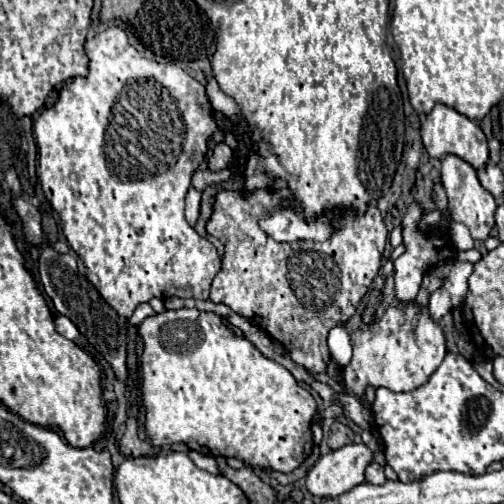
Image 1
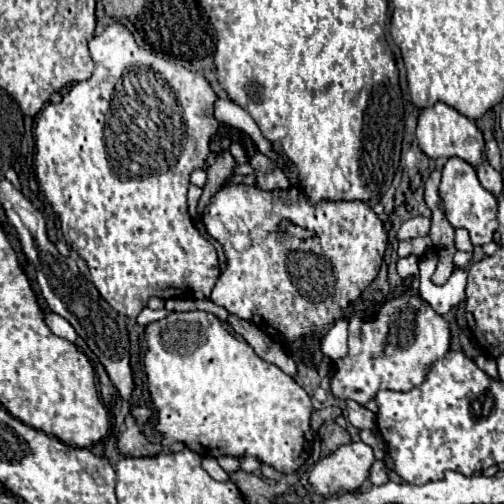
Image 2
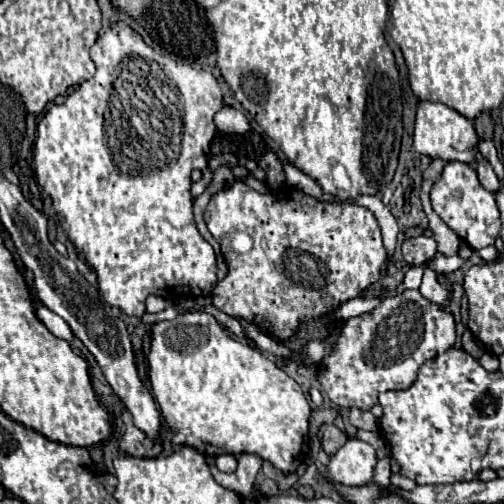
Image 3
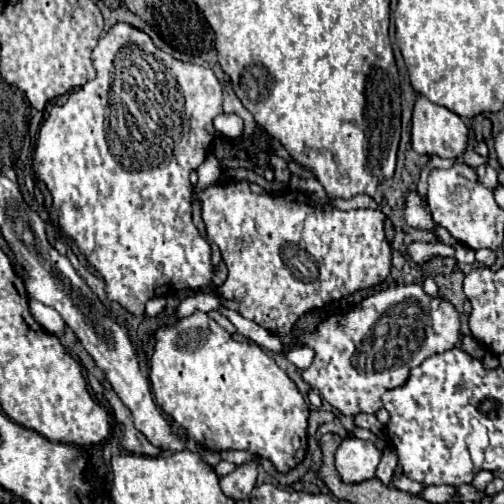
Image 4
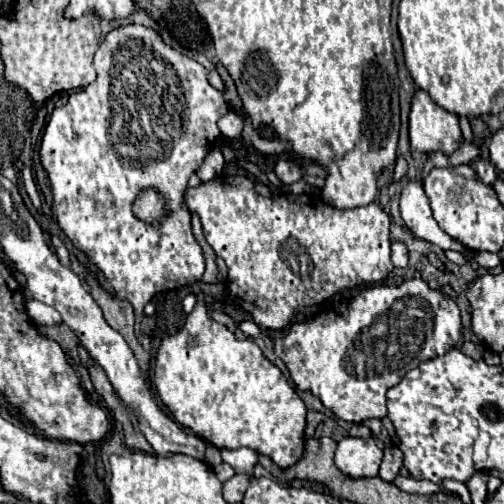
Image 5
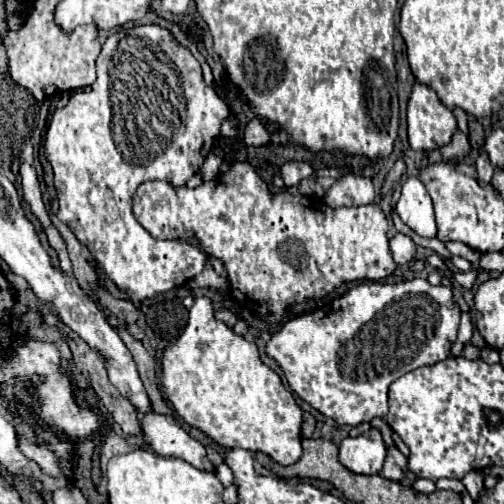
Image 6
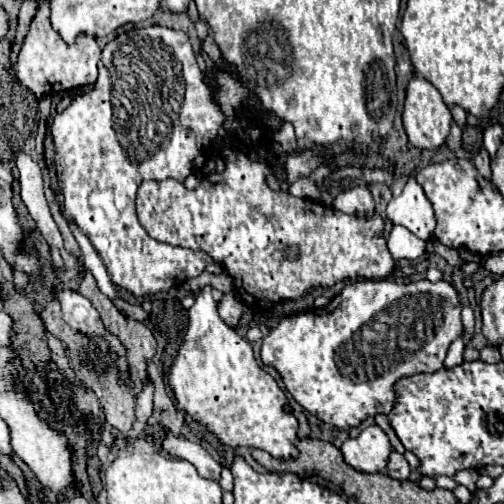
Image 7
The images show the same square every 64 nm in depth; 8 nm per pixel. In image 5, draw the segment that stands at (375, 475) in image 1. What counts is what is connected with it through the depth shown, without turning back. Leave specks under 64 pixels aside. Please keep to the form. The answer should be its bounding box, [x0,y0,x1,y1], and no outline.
[380,444,404,482]

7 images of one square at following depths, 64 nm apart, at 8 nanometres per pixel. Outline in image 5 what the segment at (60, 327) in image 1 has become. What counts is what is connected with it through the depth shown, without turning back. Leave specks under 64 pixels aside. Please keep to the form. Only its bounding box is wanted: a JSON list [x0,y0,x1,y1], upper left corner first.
[26,300,62,326]

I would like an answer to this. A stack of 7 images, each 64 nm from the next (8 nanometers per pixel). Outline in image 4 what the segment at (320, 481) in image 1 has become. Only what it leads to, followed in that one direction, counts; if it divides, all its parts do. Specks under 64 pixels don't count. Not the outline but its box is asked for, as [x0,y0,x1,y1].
[336,436,380,484]

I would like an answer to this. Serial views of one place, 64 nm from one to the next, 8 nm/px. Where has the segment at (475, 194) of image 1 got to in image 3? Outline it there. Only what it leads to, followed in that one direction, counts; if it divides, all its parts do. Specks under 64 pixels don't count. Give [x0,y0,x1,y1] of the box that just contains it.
[430,162,500,250]

